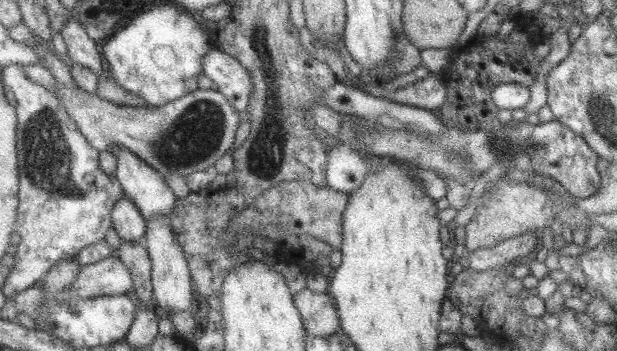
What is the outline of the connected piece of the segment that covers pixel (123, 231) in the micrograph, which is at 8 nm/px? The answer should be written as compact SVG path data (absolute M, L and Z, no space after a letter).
M125 195L117 200L110 212L110 227L115 230L119 242L142 242L145 236L145 219Z

